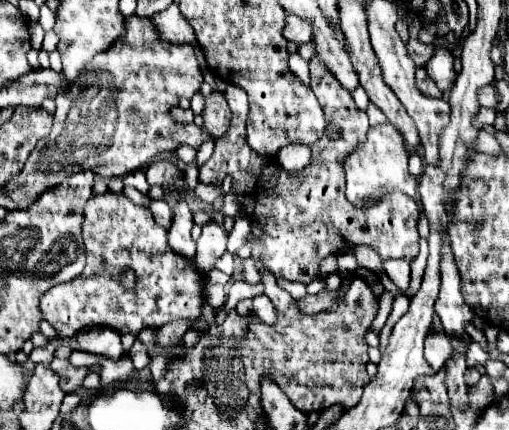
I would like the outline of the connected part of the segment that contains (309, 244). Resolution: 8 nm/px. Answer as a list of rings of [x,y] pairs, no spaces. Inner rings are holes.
[[[318,54],[310,60],[310,76],[312,76],[310,86],[312,86],[314,94],[324,104],[324,112],[326,112],[328,120],[342,128],[342,136],[338,140],[330,140],[330,138],[324,136],[318,144],[314,144],[312,146],[312,160],[310,160],[310,166],[306,170],[284,172],[284,170],[278,168],[278,164],[274,160],[268,162],[266,158],[256,156],[254,152],[248,150],[248,146],[246,146],[248,98],[246,98],[246,92],[240,86],[234,86],[234,84],[228,84],[228,88],[224,92],[224,96],[228,100],[228,106],[232,110],[230,128],[228,128],[228,132],[224,136],[216,138],[214,154],[210,156],[208,162],[204,162],[200,166],[200,180],[204,180],[204,182],[222,182],[222,178],[226,174],[230,174],[234,178],[234,190],[236,190],[236,194],[240,198],[242,196],[252,196],[252,198],[258,196],[258,200],[240,200],[242,214],[248,214],[252,220],[262,222],[264,230],[266,230],[266,236],[262,236],[254,244],[254,256],[244,260],[244,278],[246,278],[246,282],[250,286],[256,286],[256,284],[262,282],[262,276],[254,274],[254,268],[258,268],[258,264],[266,266],[276,278],[310,284],[314,280],[314,274],[318,272],[318,264],[320,264],[322,258],[326,258],[328,254],[344,252],[346,248],[350,250],[350,248],[354,248],[358,244],[372,246],[382,258],[408,258],[408,260],[412,260],[418,254],[416,222],[418,222],[418,216],[420,216],[420,206],[416,204],[414,198],[399,191],[392,192],[386,194],[376,204],[376,208],[356,208],[352,202],[346,200],[346,196],[344,196],[344,160],[350,156],[350,152],[354,152],[364,142],[364,136],[368,132],[368,116],[362,114],[354,106],[352,96],[346,94],[344,88],[340,86],[340,82],[336,80],[336,76],[326,70],[326,66],[324,66],[324,62],[320,60]]]

